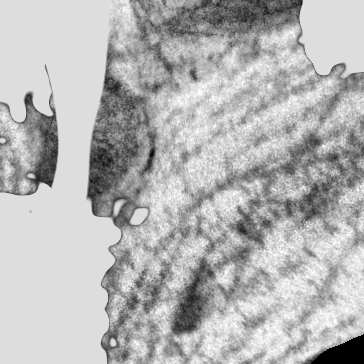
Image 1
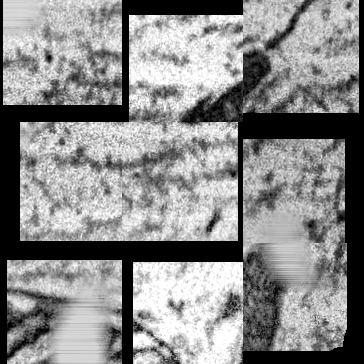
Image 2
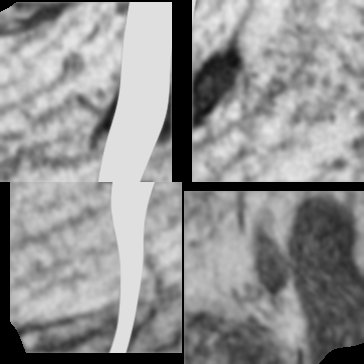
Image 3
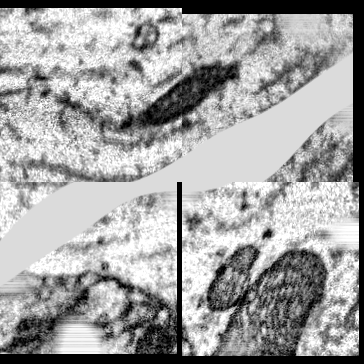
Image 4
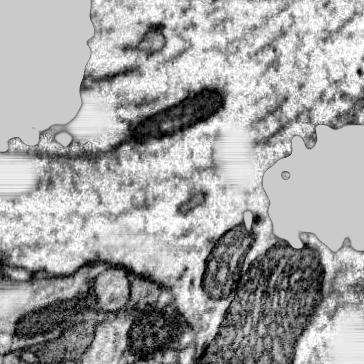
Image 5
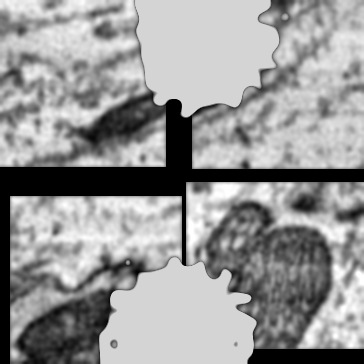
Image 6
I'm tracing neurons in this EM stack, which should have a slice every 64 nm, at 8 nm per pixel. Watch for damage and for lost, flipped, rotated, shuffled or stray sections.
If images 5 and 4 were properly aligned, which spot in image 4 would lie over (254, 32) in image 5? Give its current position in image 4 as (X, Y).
(229, 26)

